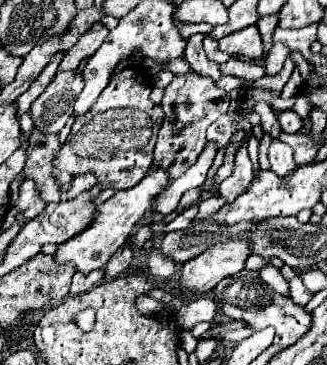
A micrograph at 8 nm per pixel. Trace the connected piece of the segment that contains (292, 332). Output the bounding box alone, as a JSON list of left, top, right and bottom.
[210,269,310,349]

